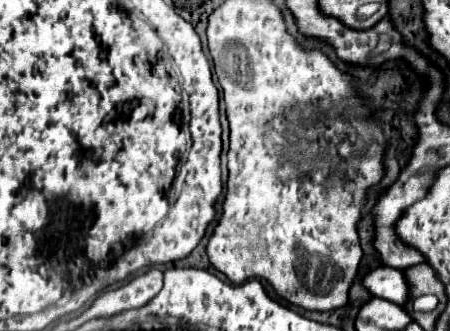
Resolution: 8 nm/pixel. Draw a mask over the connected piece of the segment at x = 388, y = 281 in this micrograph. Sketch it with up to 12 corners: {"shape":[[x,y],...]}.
{"shape":[[381,266],[363,278],[373,296],[405,306],[411,286],[399,268]]}

